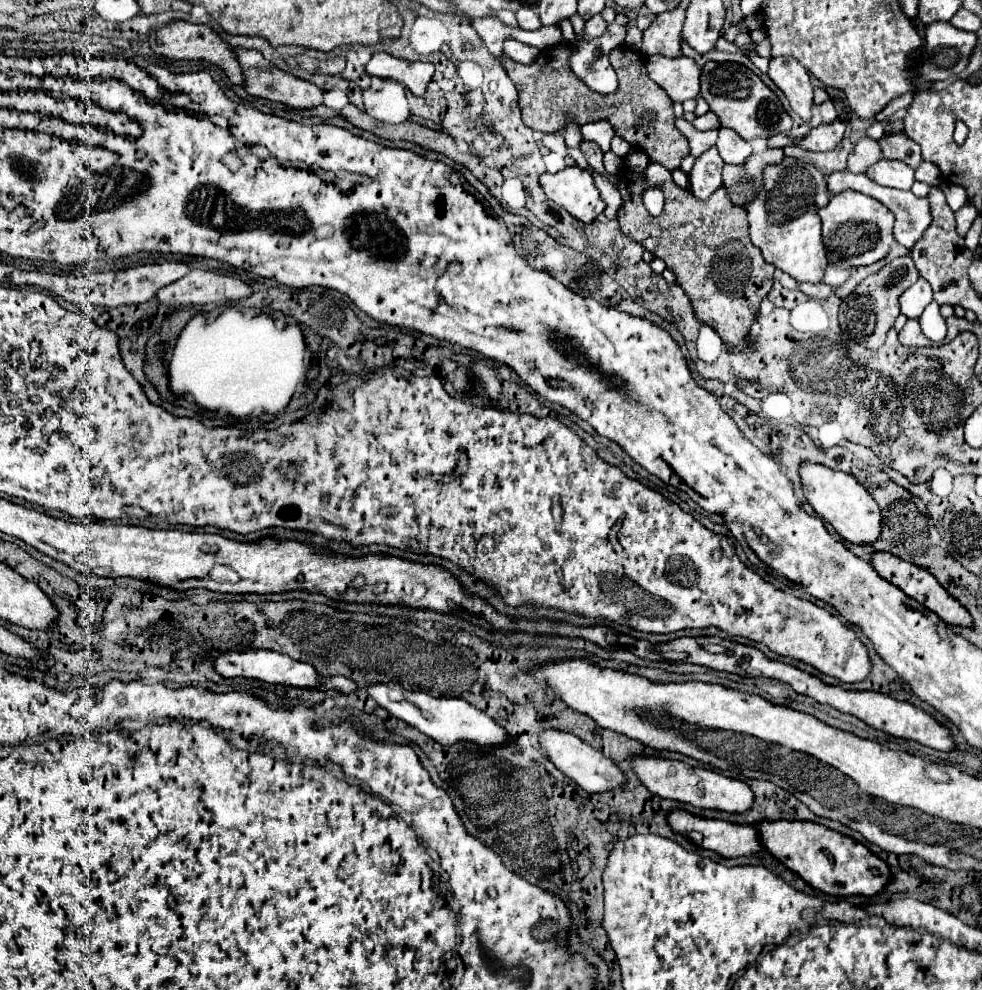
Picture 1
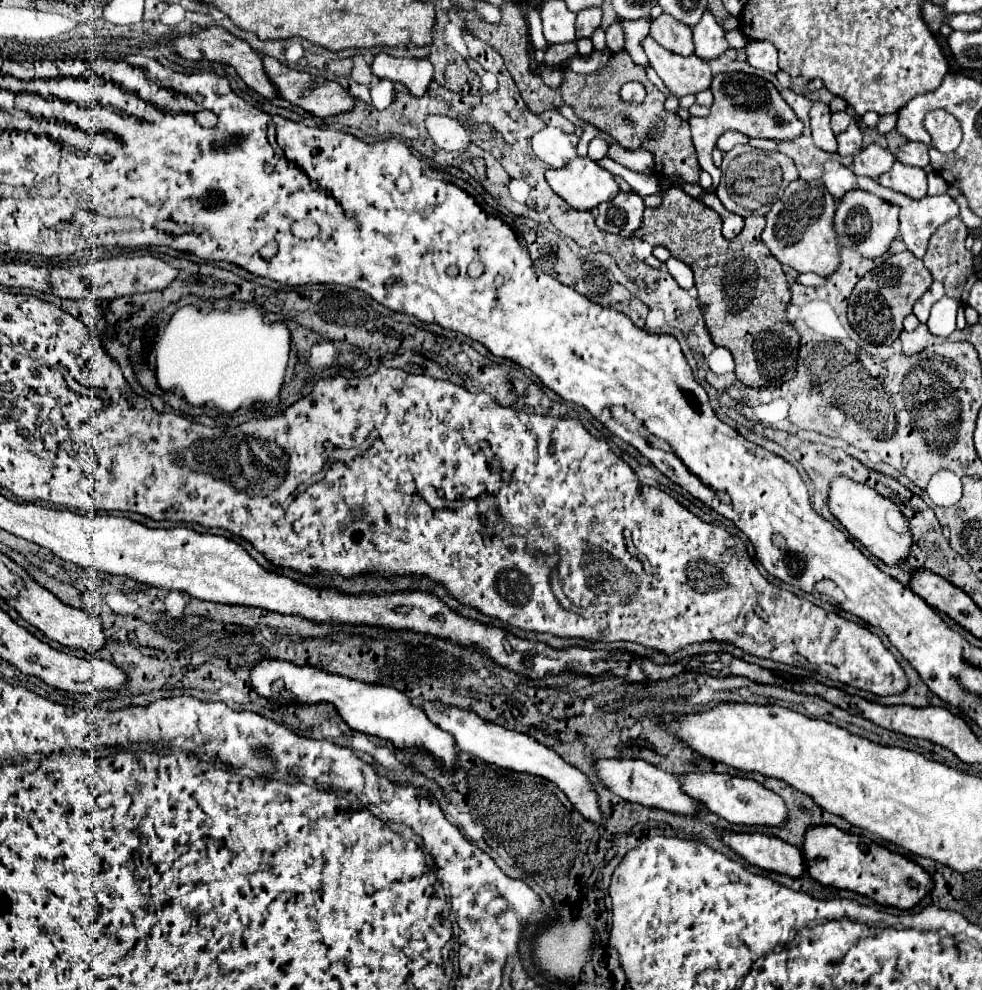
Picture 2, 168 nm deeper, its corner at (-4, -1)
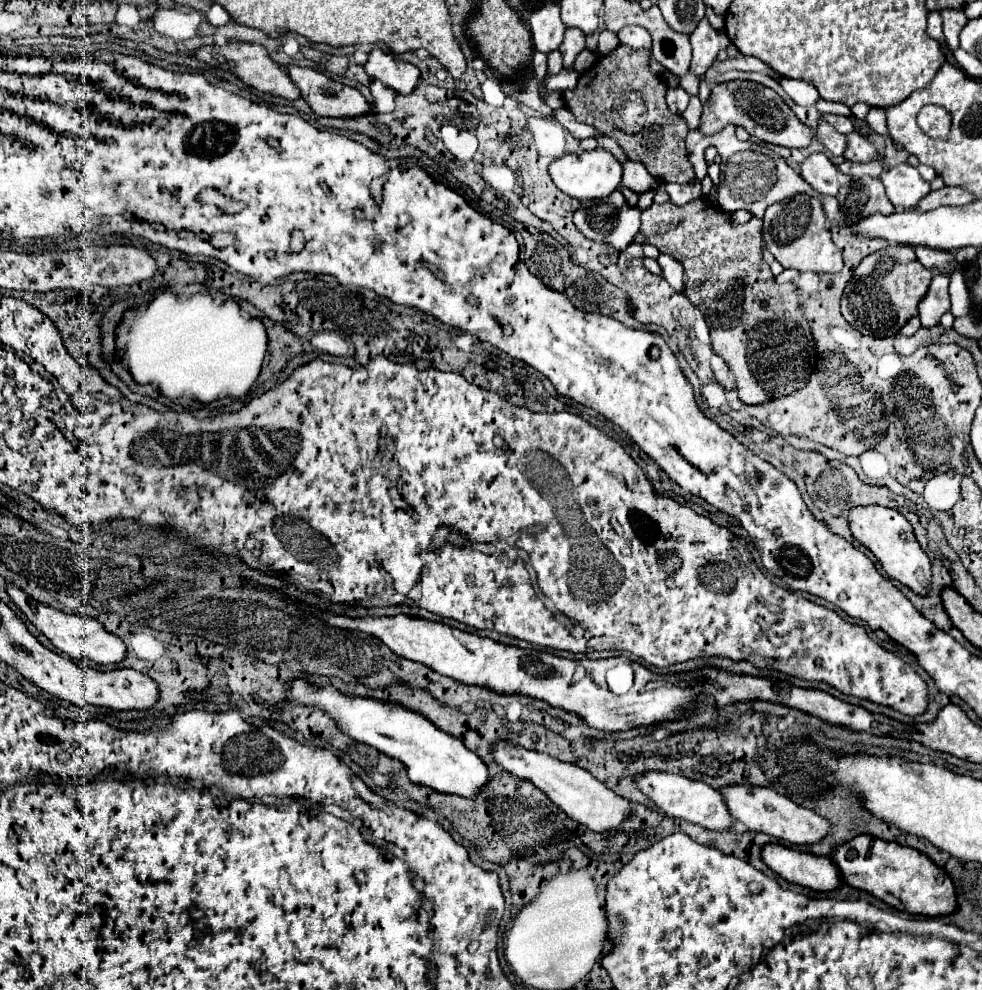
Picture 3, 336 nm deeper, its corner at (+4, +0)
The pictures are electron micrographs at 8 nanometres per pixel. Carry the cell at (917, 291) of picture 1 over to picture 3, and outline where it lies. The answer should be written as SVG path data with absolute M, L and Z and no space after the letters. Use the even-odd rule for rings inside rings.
M936 274L932 278L928 296L920 302L920 314L918 316L922 320L922 326L926 326L926 328L936 326L940 322L942 314L950 310L948 284L950 284L950 278L944 274Z

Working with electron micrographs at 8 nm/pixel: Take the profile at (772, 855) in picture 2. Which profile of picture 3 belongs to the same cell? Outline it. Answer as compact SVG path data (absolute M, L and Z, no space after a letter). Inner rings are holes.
M768 844L762 848L762 860L788 882L806 886L810 890L830 892L844 884L838 866L832 864L832 860L808 852L790 850L780 844Z

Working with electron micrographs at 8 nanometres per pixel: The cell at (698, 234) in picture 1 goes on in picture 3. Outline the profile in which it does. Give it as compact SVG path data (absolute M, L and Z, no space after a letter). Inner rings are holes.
M696 198L692 206L652 204L652 208L642 212L642 226L634 242L652 244L662 254L672 256L684 264L684 294L704 312L710 326L710 338L714 352L728 364L736 376L738 394L744 404L764 404L774 398L788 396L800 390L816 364L816 342L812 338L812 328L804 318L798 302L798 292L792 282L776 284L770 266L762 258L762 220L752 218L746 224L732 224L730 216L716 208L710 200Z

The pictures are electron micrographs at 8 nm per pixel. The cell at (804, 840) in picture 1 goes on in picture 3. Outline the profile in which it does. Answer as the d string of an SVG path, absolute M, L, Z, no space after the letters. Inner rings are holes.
M862 834L836 848L830 858L840 868L846 884L870 892L900 912L946 916L958 908L954 882L948 872L944 868L938 868L926 854L914 848Z

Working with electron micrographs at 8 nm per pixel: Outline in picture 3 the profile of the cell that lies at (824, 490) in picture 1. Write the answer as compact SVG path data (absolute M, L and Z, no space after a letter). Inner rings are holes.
M860 506L850 510L848 520L850 520L852 536L878 558L878 562L882 564L884 572L890 578L900 580L918 596L926 596L930 592L930 586L932 586L930 558L920 548L910 522L898 510L884 508L884 506L864 506L864 508Z

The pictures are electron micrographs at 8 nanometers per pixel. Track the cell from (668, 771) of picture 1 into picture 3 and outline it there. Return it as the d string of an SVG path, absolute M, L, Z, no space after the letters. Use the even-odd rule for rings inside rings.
M742 784L742 786L732 786L732 788L722 788L720 792L730 812L750 832L764 832L764 834L782 838L790 844L816 844L816 842L822 842L830 834L832 824L824 816L794 804L790 798L774 792L772 788L758 788L758 786Z

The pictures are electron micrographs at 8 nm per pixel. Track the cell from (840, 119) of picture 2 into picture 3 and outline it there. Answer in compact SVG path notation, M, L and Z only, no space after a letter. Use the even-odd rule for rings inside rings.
M824 114L824 120L828 124L832 124L838 132L844 132L844 134L850 134L854 132L854 124L850 118L844 118L844 116L836 116L836 114Z

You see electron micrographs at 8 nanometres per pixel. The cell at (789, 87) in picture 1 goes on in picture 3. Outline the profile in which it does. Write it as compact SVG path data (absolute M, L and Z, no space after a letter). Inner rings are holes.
M820 120L820 126L816 130L816 138L834 154L834 156L844 156L846 148L848 148L848 138L844 134L840 134L838 130L834 130L828 122Z

